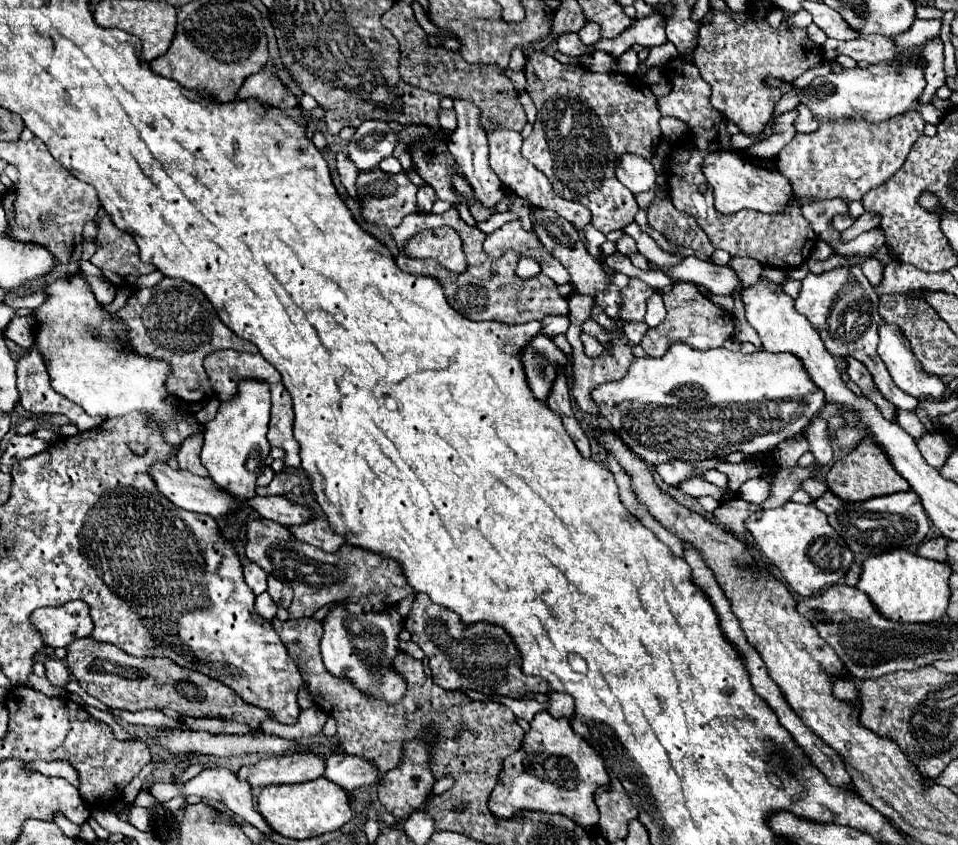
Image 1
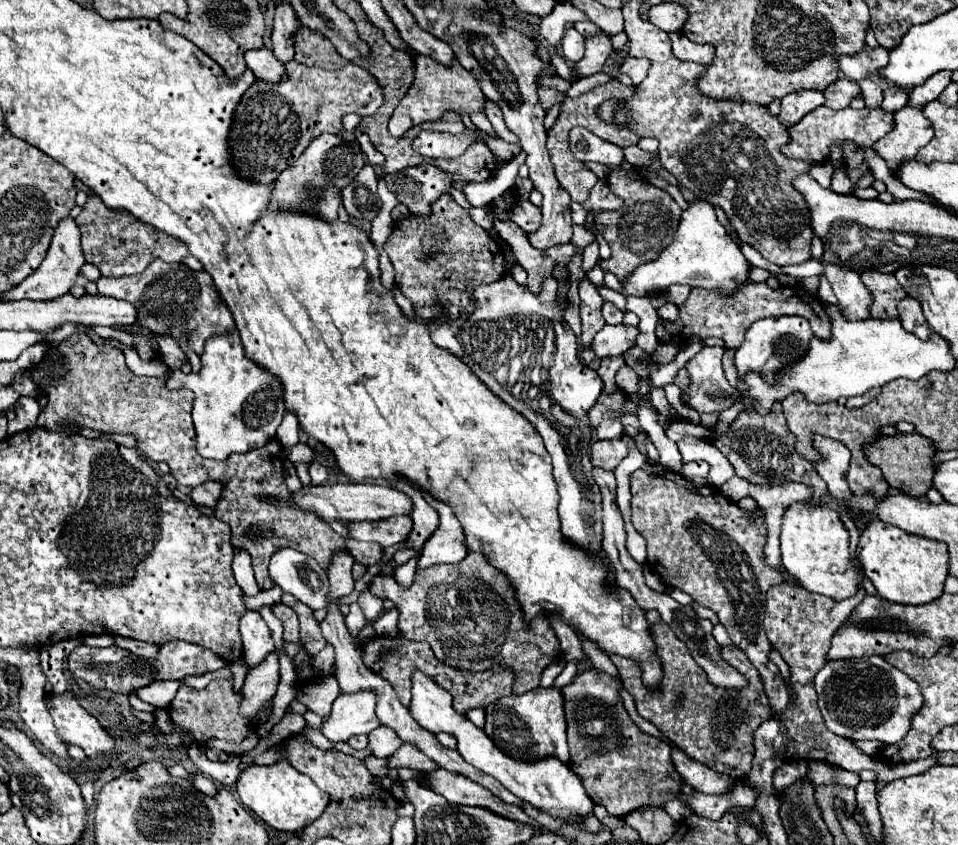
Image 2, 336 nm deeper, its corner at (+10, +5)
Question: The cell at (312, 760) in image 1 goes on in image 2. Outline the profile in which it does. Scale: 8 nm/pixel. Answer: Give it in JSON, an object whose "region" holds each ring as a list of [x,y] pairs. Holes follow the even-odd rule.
{"region":[[[361,689],[357,693],[339,695],[333,703],[333,713],[329,721],[321,725],[321,731],[331,741],[347,741],[353,735],[371,733],[381,725],[375,715],[377,693]]]}

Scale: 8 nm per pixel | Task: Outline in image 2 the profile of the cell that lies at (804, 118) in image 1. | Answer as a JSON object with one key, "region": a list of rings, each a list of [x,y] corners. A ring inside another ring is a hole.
{"region":[[[839,77],[835,83],[831,83],[831,87],[827,87],[825,105],[831,109],[845,109],[855,97],[861,97],[859,85],[847,77]]]}

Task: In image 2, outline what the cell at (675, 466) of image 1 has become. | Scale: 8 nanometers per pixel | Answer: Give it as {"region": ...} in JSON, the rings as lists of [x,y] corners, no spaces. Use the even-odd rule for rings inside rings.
{"region":[[[619,435],[607,441],[595,441],[591,447],[591,463],[593,467],[613,471],[619,465],[619,461],[627,455],[629,447],[635,447],[635,441],[627,435]]]}

